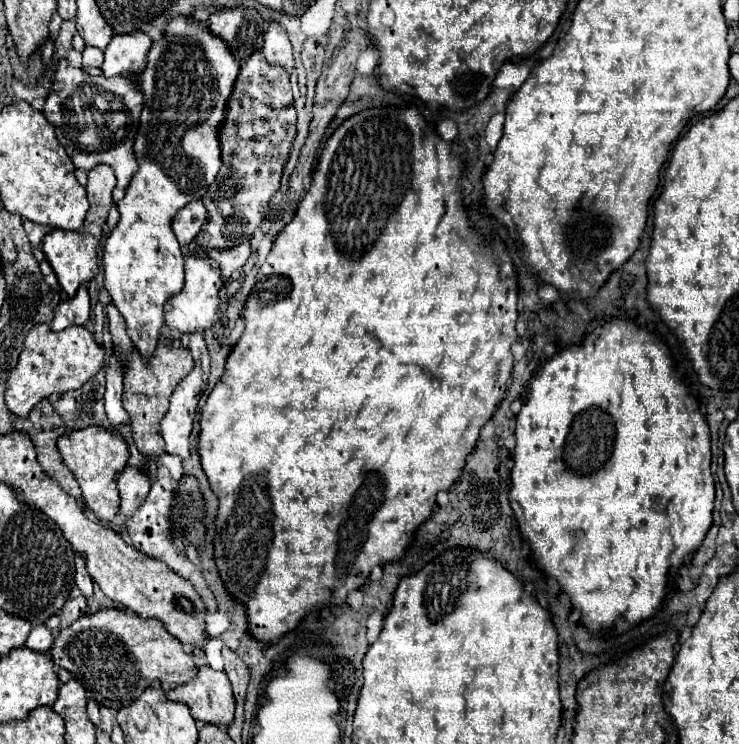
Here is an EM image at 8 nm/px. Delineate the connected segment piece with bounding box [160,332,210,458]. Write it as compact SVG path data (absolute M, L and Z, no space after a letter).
M196 332L196 336L188 336L188 338L190 338L190 346L188 346L188 348L190 348L192 358L194 358L194 368L192 368L190 374L186 374L186 376L178 382L178 386L176 386L172 398L170 398L170 408L168 408L166 416L164 416L162 422L160 422L162 438L164 438L164 442L166 442L166 452L168 452L168 448L174 448L174 452L176 452L180 458L186 458L186 456L190 454L188 448L190 448L190 432L192 432L194 418L196 418L196 406L198 406L199 403L200 390L202 390L204 382L208 380L208 372L210 372L210 356L208 356L206 342L204 342L202 334Z

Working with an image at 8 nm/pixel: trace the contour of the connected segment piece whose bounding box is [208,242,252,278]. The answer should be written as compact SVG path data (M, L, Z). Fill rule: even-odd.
M244 242L236 248L210 248L208 250L208 256L220 264L222 278L230 278L234 270L240 270L250 254L252 254L250 242Z

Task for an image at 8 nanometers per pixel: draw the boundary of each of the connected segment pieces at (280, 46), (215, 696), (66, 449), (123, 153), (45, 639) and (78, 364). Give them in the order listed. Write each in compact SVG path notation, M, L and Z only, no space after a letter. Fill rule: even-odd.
M272 22L268 26L268 32L264 36L264 48L262 48L262 52L264 52L264 58L270 64L280 64L288 72L292 72L292 66L294 66L292 44L290 44L290 38L288 38L286 30L278 22Z
M208 664L200 666L192 680L176 686L166 696L168 700L186 704L196 722L226 728L234 718L236 704L228 676L224 672L212 670Z
M88 426L88 428L76 430L76 432L64 434L58 440L58 448L60 448L62 460L74 472L74 476L84 492L88 510L92 510L104 522L114 520L114 516L118 514L118 506L120 506L120 492L116 486L116 480L130 456L128 444L124 442L124 438L120 434L112 434L112 432L104 430L100 426Z
M58 60L52 90L46 96L42 112L54 124L56 138L76 168L88 172L98 164L108 164L116 174L118 188L124 190L138 168L132 140L140 126L142 102L142 94L132 88L132 82L126 76L88 76L82 68L70 66L68 60ZM108 104L120 104L120 108L110 112Z
M34 626L28 634L28 640L26 640L26 648L32 648L34 652L48 652L50 646L52 646L52 640L54 640L54 634L46 628L46 626Z
M36 324L28 332L18 364L6 380L6 408L18 418L26 418L28 412L40 400L50 398L50 394L80 388L102 368L102 362L104 348L94 342L92 332L88 332L84 326L68 326L62 332L52 332L48 324Z

